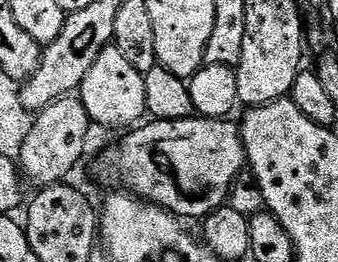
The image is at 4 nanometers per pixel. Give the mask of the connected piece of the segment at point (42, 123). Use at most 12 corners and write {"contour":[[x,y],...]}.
{"contour":[[76,95],[36,113],[19,167],[38,189],[70,179],[91,121]]}

